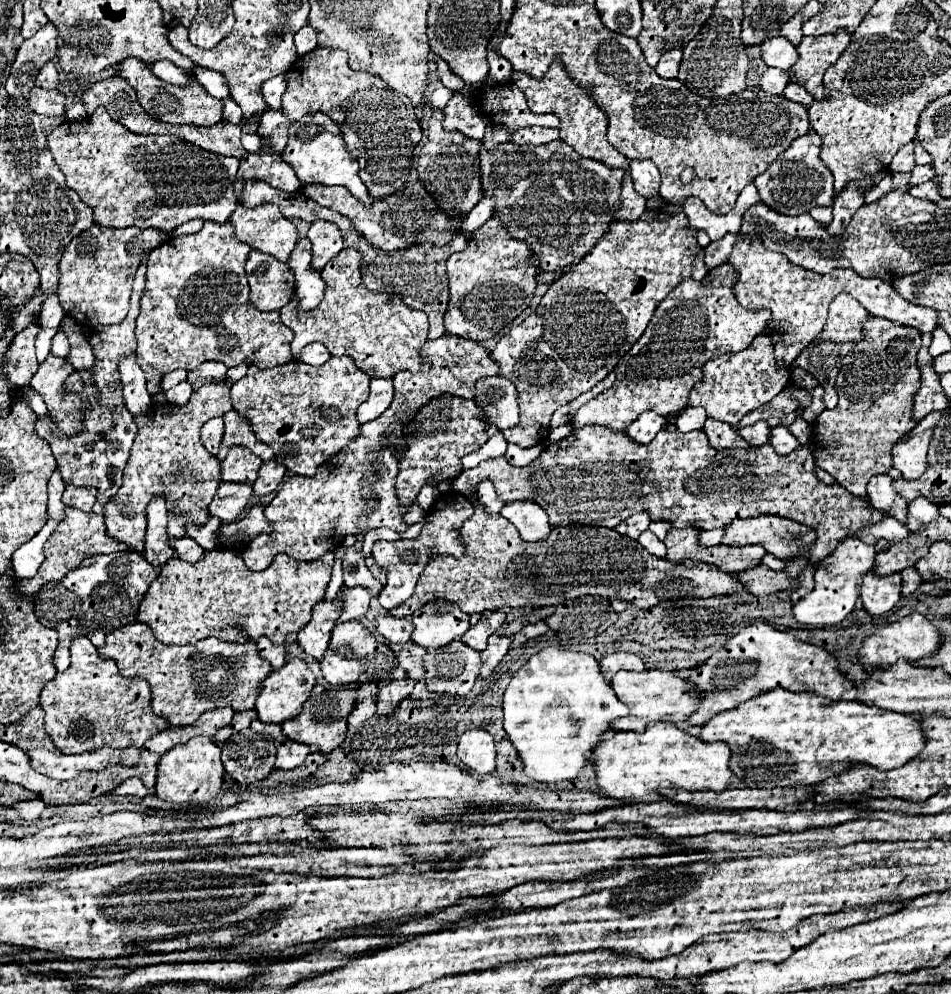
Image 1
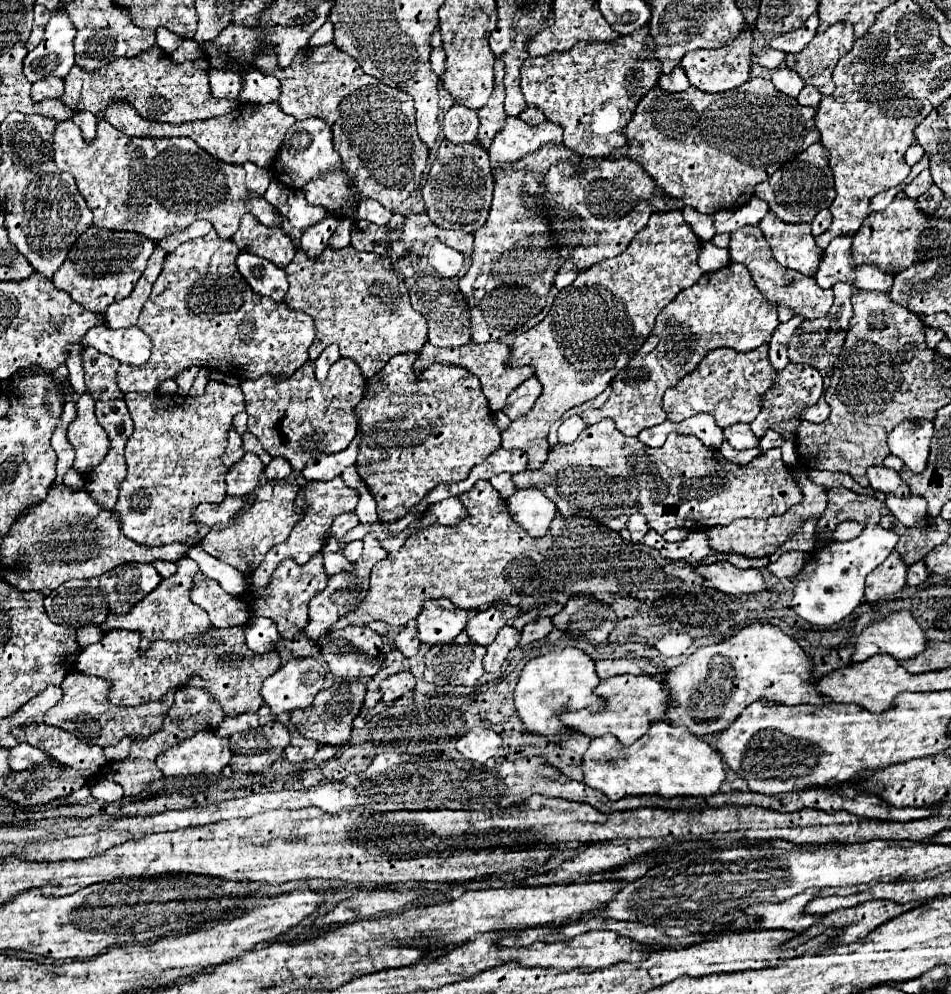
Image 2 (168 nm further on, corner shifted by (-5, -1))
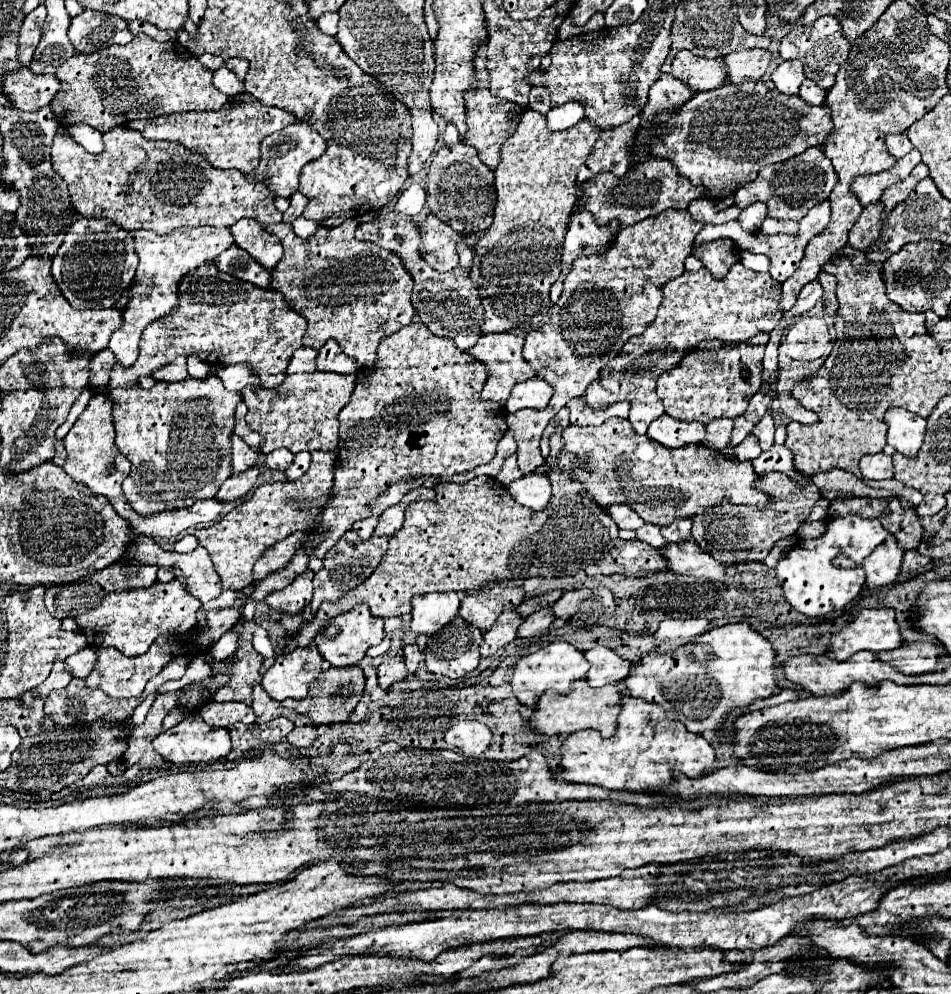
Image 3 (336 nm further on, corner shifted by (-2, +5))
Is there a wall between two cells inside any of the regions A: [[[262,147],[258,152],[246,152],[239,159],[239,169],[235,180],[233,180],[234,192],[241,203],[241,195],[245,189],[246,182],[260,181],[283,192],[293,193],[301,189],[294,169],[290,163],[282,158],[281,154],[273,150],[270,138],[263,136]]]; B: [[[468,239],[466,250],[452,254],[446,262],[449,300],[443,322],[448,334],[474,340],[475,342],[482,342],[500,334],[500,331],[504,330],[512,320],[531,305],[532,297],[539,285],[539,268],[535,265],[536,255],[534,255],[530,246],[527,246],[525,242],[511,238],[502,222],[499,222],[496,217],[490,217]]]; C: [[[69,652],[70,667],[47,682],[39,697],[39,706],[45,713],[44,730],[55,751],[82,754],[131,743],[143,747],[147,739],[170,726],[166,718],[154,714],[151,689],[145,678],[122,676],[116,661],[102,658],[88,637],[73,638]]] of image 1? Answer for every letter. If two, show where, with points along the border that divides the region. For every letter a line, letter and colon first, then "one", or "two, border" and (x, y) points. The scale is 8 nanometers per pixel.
A: one
B: one
C: one

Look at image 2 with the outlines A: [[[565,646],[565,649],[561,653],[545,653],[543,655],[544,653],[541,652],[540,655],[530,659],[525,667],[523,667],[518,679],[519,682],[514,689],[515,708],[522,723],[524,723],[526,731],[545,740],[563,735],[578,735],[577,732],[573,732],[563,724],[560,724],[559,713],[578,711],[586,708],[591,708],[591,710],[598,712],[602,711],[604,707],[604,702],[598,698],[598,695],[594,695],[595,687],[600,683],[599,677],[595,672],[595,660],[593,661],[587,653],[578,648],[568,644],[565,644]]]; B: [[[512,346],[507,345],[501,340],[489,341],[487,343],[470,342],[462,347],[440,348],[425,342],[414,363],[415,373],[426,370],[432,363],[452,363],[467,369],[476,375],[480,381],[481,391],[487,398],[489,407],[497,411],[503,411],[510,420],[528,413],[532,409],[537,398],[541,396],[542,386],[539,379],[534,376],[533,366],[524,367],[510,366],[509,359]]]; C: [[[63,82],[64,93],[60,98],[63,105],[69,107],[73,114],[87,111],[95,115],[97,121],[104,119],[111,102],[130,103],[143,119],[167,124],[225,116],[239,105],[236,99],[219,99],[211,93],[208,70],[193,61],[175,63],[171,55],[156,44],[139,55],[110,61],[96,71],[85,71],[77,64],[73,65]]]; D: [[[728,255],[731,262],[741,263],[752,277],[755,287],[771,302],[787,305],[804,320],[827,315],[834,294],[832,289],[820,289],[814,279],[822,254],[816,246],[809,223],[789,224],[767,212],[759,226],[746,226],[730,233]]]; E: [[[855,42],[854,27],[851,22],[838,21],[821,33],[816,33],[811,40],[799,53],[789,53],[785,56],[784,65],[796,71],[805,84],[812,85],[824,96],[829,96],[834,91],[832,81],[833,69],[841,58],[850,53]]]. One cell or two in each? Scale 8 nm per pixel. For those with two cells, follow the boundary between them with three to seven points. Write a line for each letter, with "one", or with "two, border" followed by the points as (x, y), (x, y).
A: one
B: two, border (533, 376), (521, 382), (508, 395), (502, 409)
C: one
D: two, border (759, 226), (758, 228), (769, 245), (772, 256), (782, 266), (813, 276)
E: one

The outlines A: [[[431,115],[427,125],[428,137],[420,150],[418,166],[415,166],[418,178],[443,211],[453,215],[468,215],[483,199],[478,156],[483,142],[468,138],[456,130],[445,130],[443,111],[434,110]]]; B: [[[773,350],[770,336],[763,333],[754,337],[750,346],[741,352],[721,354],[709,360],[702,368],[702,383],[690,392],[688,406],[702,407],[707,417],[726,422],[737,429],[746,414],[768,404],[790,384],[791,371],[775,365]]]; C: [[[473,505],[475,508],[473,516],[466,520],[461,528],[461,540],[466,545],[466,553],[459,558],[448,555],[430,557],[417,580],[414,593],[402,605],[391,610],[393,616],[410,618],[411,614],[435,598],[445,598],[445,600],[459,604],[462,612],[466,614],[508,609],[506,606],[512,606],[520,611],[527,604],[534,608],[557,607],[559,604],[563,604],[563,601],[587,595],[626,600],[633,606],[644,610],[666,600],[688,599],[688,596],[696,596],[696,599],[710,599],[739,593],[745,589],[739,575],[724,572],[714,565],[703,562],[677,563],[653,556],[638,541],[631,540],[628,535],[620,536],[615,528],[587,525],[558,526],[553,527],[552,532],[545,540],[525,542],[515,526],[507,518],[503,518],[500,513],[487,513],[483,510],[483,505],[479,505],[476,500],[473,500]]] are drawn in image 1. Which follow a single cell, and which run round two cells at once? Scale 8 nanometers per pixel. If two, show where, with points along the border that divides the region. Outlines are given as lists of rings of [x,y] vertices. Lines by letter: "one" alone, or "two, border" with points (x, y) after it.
A: one
B: one
C: one

